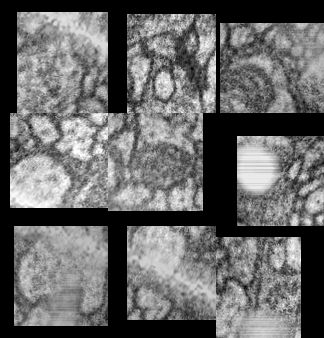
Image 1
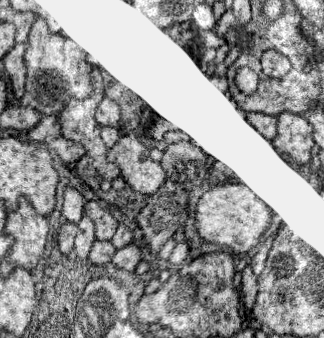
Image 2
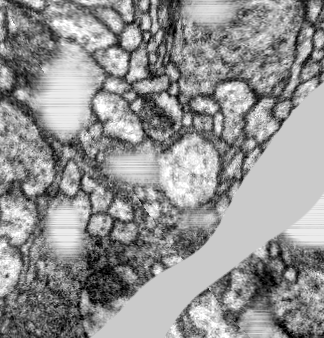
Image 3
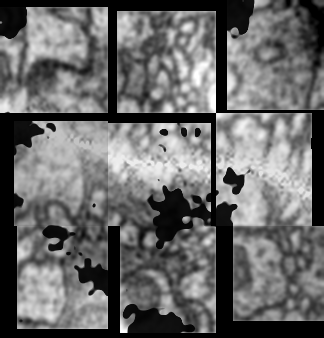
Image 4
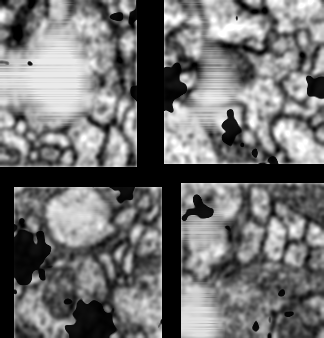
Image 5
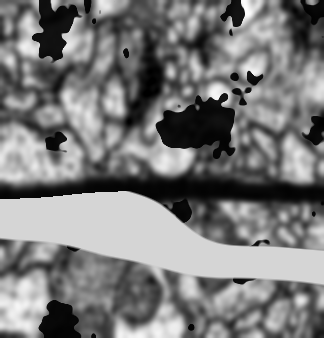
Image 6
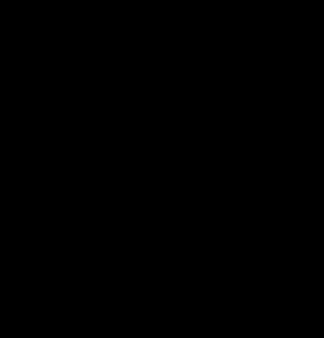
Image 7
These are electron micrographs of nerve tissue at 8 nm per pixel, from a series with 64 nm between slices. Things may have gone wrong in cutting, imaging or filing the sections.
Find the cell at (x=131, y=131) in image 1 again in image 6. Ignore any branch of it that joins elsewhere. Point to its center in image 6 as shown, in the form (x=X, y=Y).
(x=6, y=55)

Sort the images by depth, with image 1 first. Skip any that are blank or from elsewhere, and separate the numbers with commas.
1, 2, 6, 4, 5, 3

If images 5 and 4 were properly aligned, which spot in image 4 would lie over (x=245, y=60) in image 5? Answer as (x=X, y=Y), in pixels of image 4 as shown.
(x=64, y=72)

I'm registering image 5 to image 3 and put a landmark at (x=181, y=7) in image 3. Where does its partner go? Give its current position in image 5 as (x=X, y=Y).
(x=24, y=30)

